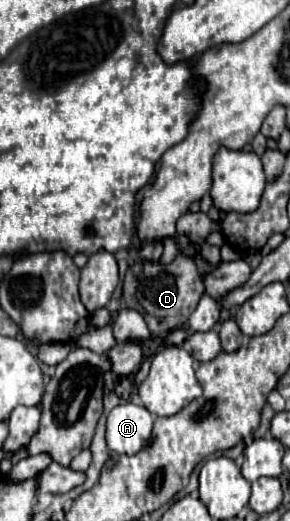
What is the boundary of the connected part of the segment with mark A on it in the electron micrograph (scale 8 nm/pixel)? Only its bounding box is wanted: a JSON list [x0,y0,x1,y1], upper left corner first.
[107,401,153,455]

